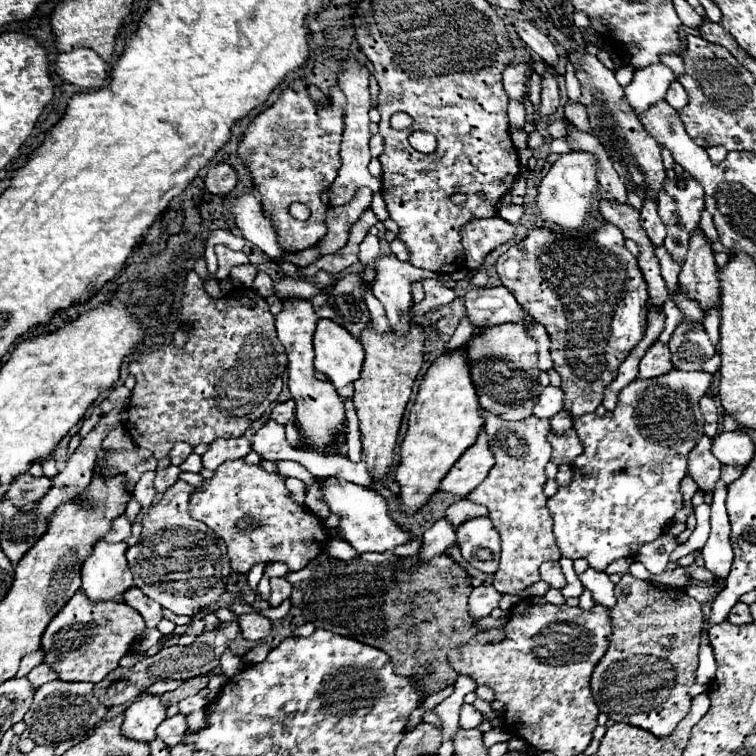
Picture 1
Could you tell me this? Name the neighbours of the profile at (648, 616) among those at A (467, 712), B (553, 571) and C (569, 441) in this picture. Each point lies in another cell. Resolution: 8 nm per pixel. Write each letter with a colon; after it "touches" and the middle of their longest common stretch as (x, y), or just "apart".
A: apart
B: apart
C: apart

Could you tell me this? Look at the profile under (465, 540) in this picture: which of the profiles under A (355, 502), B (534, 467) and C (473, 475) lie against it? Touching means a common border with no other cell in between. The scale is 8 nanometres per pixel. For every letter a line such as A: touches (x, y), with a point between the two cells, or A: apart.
A: apart
B: touches (500, 541)
C: apart

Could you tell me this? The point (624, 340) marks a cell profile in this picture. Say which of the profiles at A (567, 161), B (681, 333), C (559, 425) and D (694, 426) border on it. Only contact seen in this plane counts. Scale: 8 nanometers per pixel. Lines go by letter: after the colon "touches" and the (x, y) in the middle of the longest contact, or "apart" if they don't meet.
A: touches (567, 232)
B: apart
C: touches (569, 413)
D: touches (584, 414)

